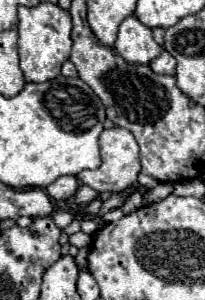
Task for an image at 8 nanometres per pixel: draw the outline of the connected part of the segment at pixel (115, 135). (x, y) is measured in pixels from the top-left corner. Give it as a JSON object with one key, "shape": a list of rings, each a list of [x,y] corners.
{"shape":[[[122,127],[104,129],[100,135],[100,155],[102,155],[102,165],[98,169],[92,169],[92,171],[86,169],[76,175],[82,185],[88,185],[98,193],[102,191],[120,193],[126,187],[136,185],[136,177],[140,173],[140,155],[138,155],[138,143],[128,129],[122,129]]]}

